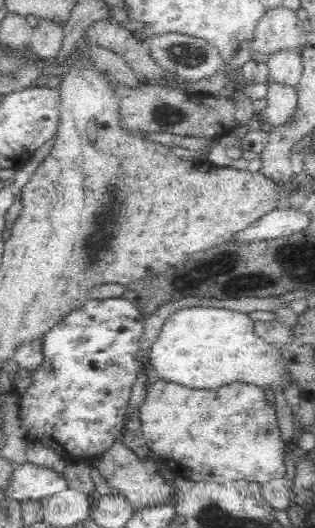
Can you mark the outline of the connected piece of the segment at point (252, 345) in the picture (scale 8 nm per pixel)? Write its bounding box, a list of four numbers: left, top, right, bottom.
[148,308,291,392]

